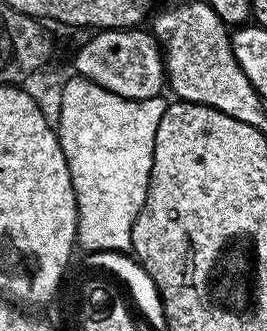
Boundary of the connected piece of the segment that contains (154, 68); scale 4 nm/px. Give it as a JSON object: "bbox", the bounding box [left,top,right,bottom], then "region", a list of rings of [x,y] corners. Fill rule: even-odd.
{"bbox":[74,29,166,100],"region":[[[106,29],[95,32],[94,36],[82,48],[74,53],[75,72],[94,84],[130,100],[150,99],[161,96],[166,87],[163,50],[155,36],[146,29]]]}

